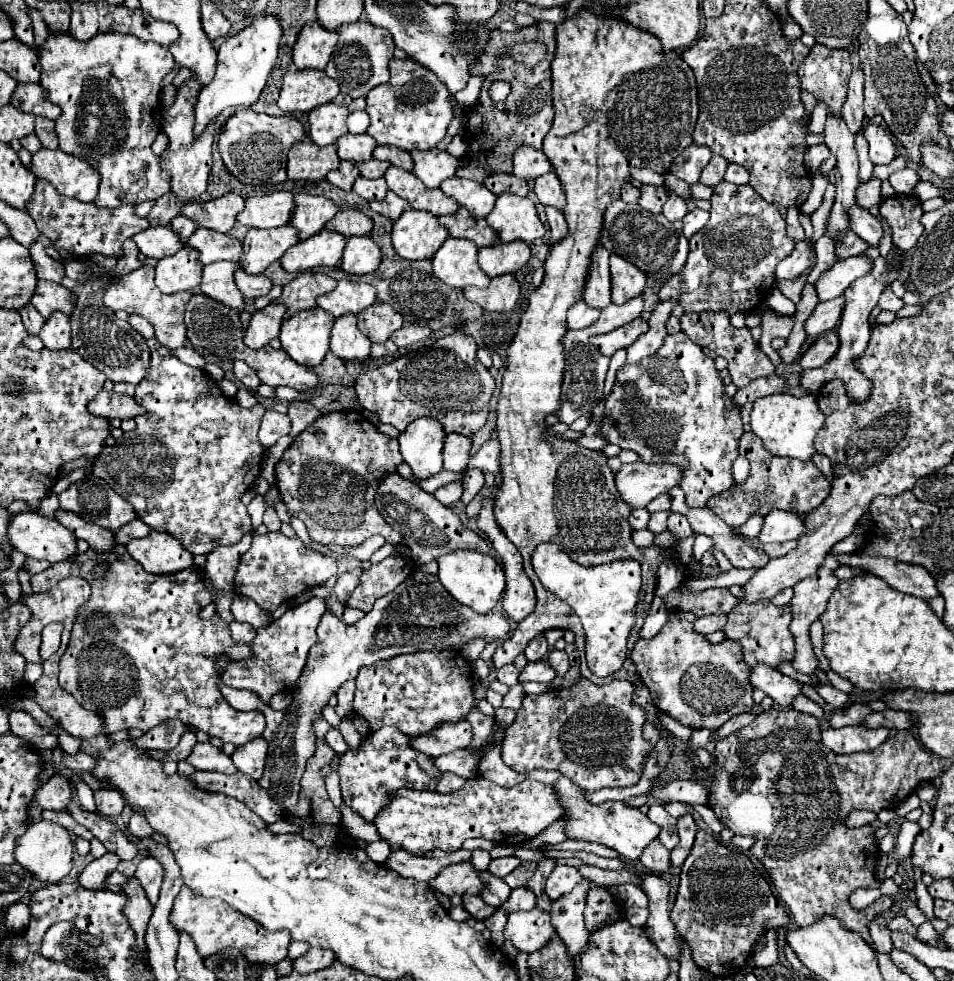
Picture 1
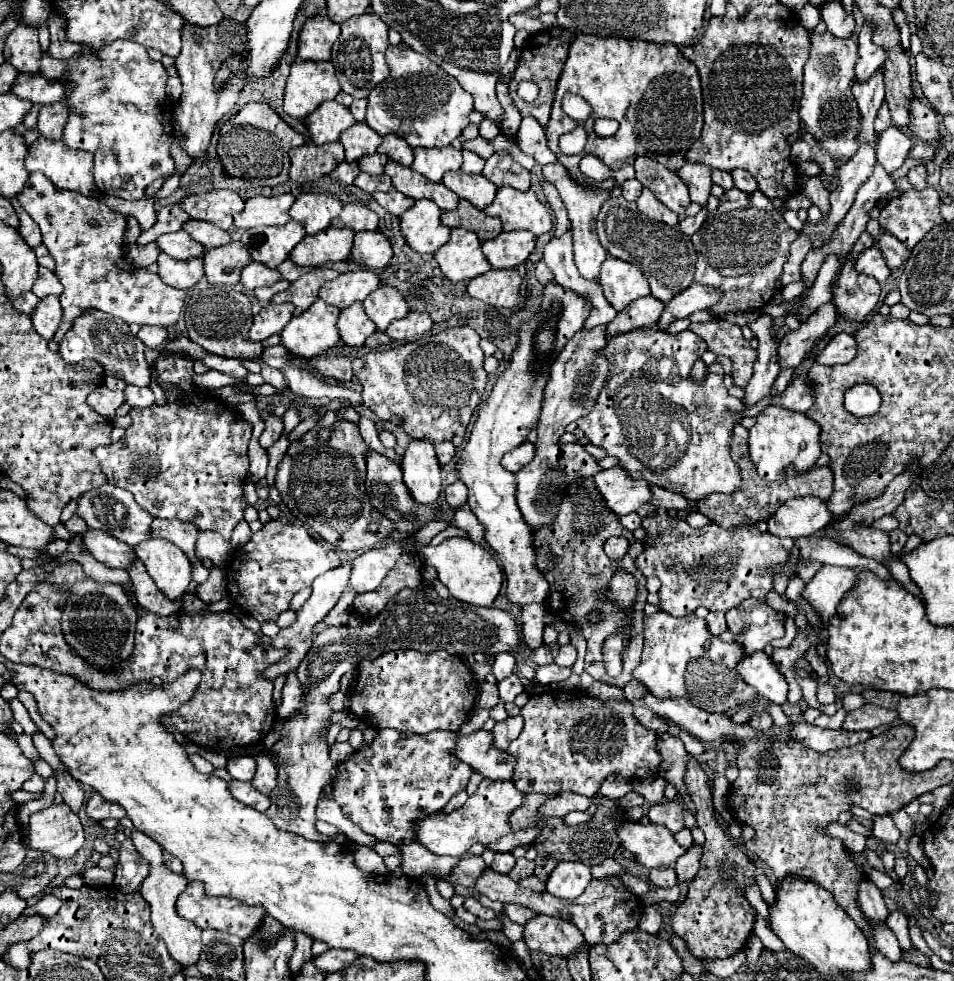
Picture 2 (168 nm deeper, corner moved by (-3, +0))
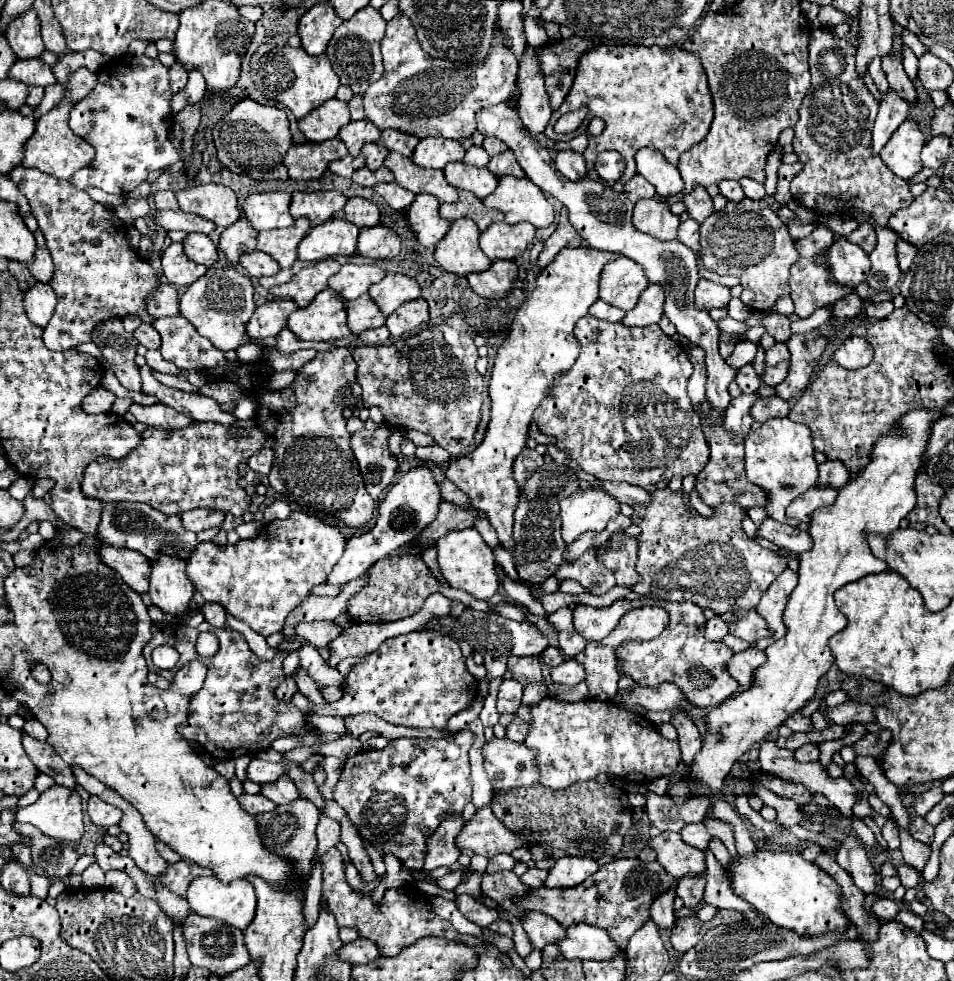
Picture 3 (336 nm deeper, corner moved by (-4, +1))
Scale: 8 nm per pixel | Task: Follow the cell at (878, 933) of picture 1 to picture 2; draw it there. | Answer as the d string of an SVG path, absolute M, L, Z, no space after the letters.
M867 881L867 883L859 883L859 905L865 913L865 917L873 923L873 925L887 925L887 907L883 901L881 891L875 887L875 883Z

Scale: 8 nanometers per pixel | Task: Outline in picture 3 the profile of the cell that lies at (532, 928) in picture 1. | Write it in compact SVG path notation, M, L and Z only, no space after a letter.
M588 924L570 926L558 948L568 960L610 960L622 952L606 930Z

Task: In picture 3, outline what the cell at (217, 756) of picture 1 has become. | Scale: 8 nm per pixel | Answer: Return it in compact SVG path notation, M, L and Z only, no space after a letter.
M252 758L250 766L248 766L248 778L258 784L276 782L278 778L282 778L286 774L288 774L288 770L284 764L272 764L272 762L264 762L260 758Z

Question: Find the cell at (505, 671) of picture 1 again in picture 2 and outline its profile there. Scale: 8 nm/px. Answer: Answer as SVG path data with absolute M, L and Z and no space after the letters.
M511 673L507 679L499 681L499 683L497 683L497 687L499 687L499 697L501 697L503 701L513 701L519 693L523 693L523 691L525 691L523 683L519 681L519 677L517 677L515 673Z

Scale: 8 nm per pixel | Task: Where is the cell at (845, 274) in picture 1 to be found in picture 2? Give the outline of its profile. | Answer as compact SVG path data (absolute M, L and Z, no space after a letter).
M869 247L867 251L863 251L855 259L855 271L873 277L879 283L883 283L891 273L891 269L885 265L885 259L883 259L883 255L881 255L881 251L877 247Z

